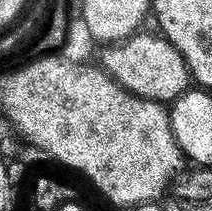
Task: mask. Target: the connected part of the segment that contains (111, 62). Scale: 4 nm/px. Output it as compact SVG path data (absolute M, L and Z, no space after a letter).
M134 34L120 42L110 43L101 52L99 64L113 79L117 80L127 91L144 99L155 100L161 105L168 105L190 91L191 77L185 67L183 54L160 34L141 36Z

